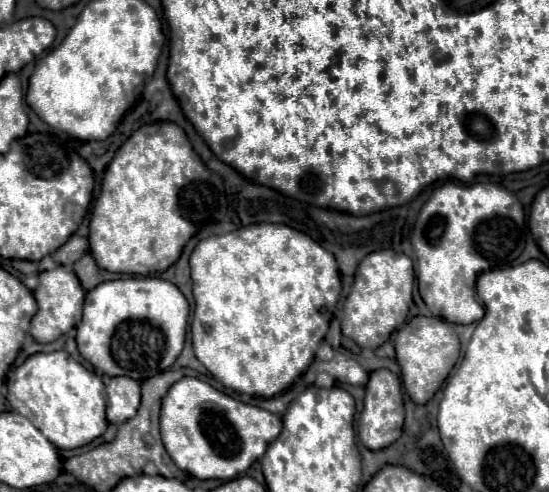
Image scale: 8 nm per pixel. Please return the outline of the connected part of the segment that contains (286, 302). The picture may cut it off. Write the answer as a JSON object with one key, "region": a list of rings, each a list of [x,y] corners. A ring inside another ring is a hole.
{"region":[[[257,223],[225,235],[201,239],[191,253],[191,281],[195,308],[190,331],[195,357],[227,389],[273,397],[305,373],[323,341],[341,293],[335,257],[309,235],[277,223]]]}

